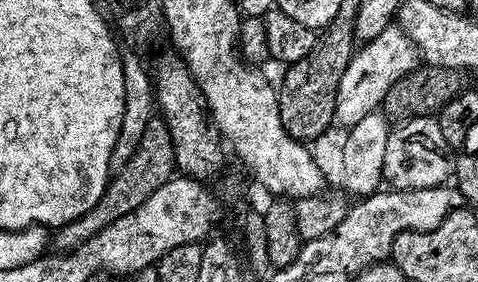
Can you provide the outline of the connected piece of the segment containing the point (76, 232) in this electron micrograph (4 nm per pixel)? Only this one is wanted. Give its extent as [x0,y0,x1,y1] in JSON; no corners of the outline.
[54,114,176,250]

